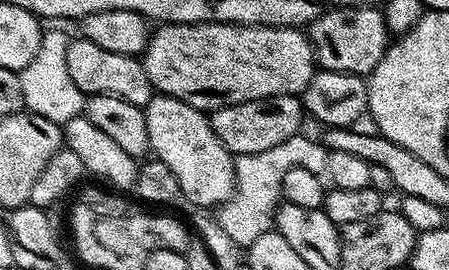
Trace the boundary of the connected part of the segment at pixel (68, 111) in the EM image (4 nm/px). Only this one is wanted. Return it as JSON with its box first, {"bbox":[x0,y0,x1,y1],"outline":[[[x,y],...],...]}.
{"bbox":[18,27,86,125],"outline":[[[52,27],[53,30],[46,29],[41,36],[39,50],[35,57],[20,69],[18,76],[20,86],[23,89],[25,108],[33,113],[39,114],[48,121],[64,125],[71,118],[75,118],[84,113],[86,93],[83,93],[71,79],[71,74],[67,69],[67,46],[70,37],[63,31]]]}

